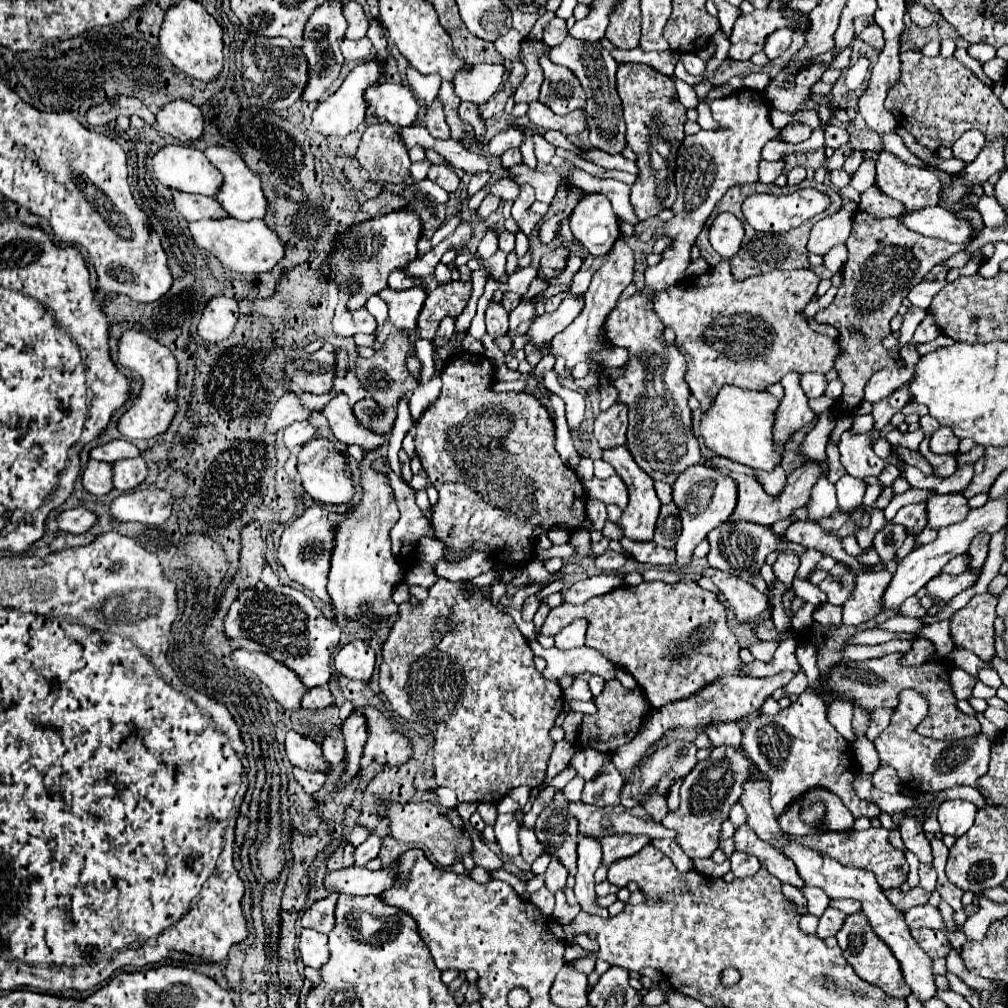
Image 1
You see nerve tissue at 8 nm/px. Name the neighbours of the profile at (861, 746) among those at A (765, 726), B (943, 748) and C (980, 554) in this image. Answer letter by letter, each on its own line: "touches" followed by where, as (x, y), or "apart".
A: touches (853, 757)
B: touches (877, 753)
C: apart

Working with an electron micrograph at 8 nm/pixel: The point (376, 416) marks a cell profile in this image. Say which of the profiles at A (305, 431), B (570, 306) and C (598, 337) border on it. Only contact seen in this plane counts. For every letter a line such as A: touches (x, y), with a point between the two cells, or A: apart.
A: apart
B: apart
C: apart

